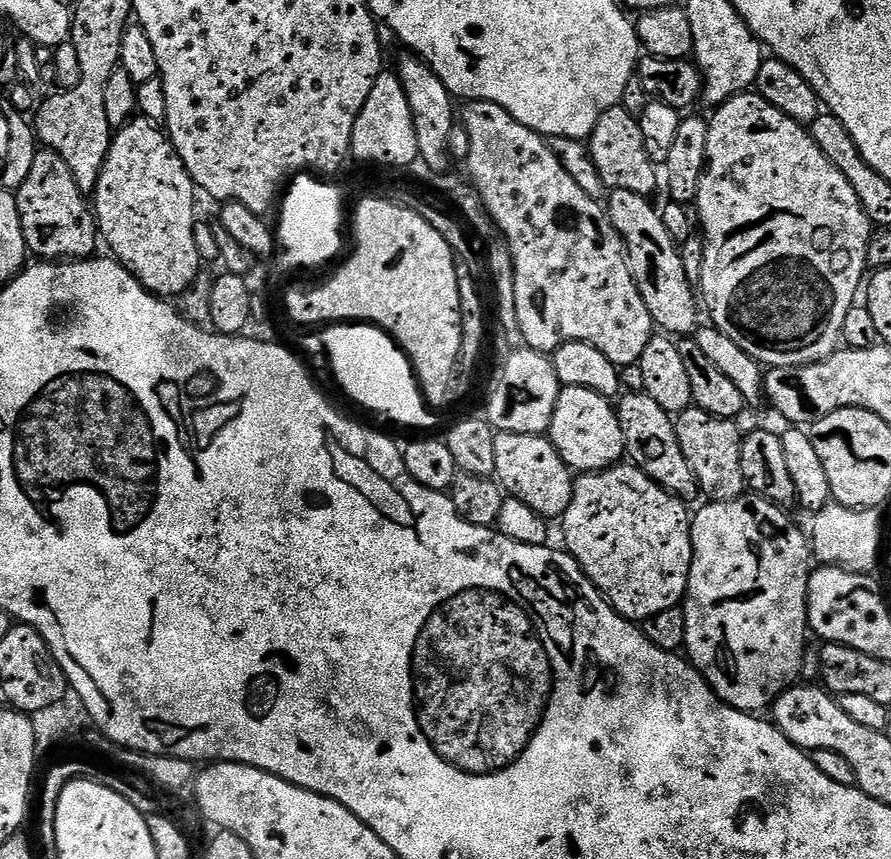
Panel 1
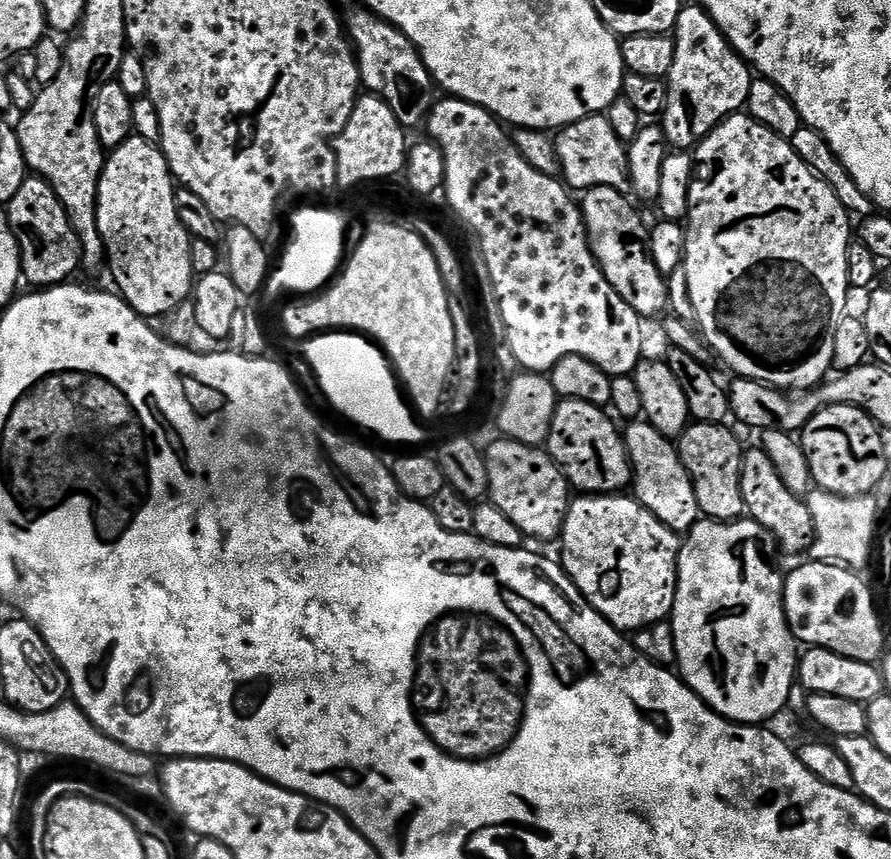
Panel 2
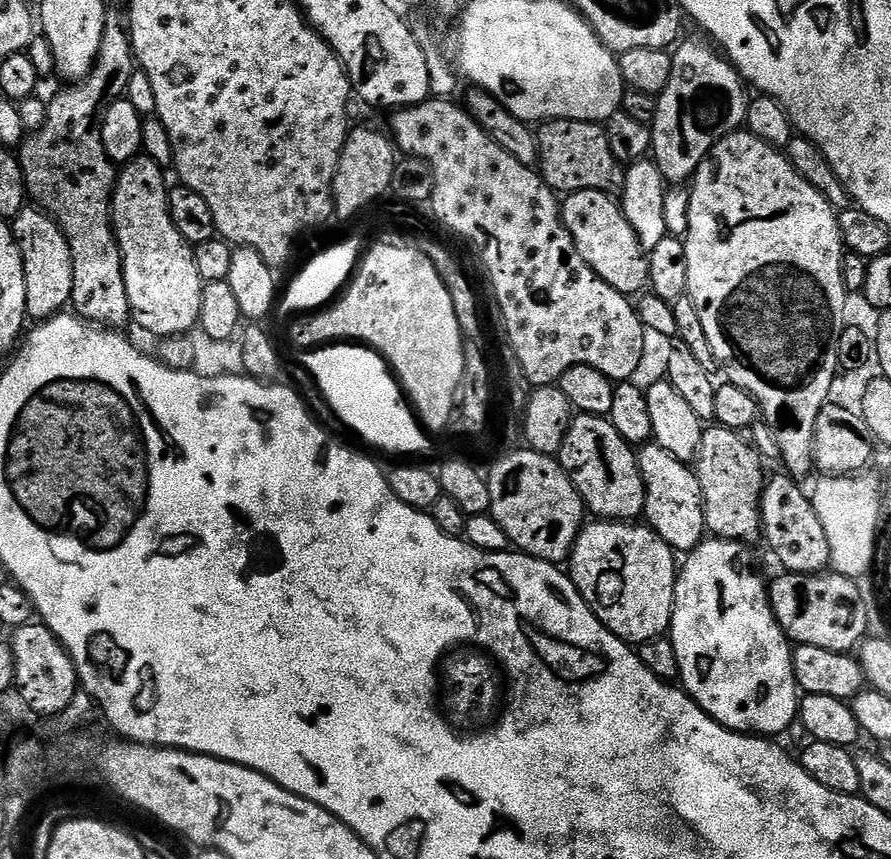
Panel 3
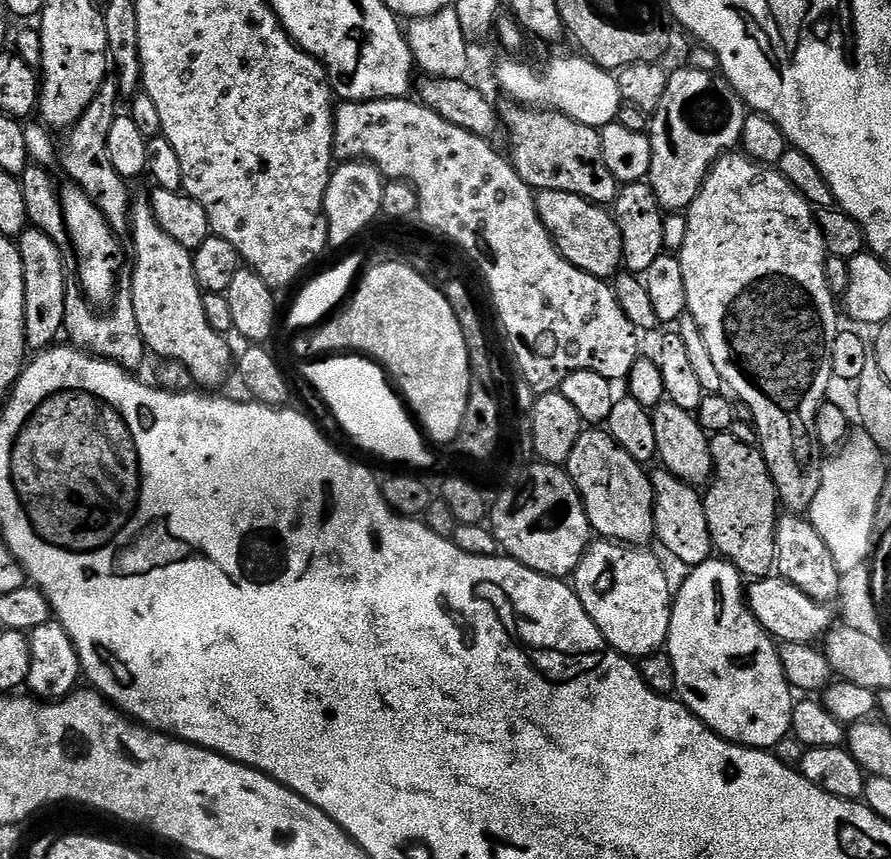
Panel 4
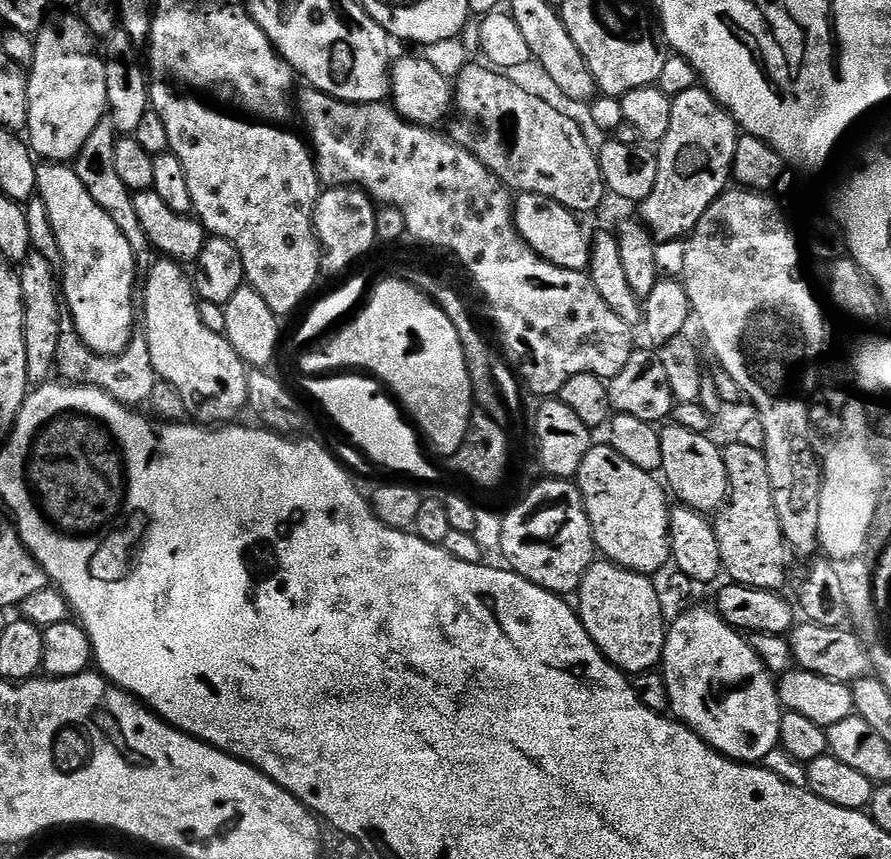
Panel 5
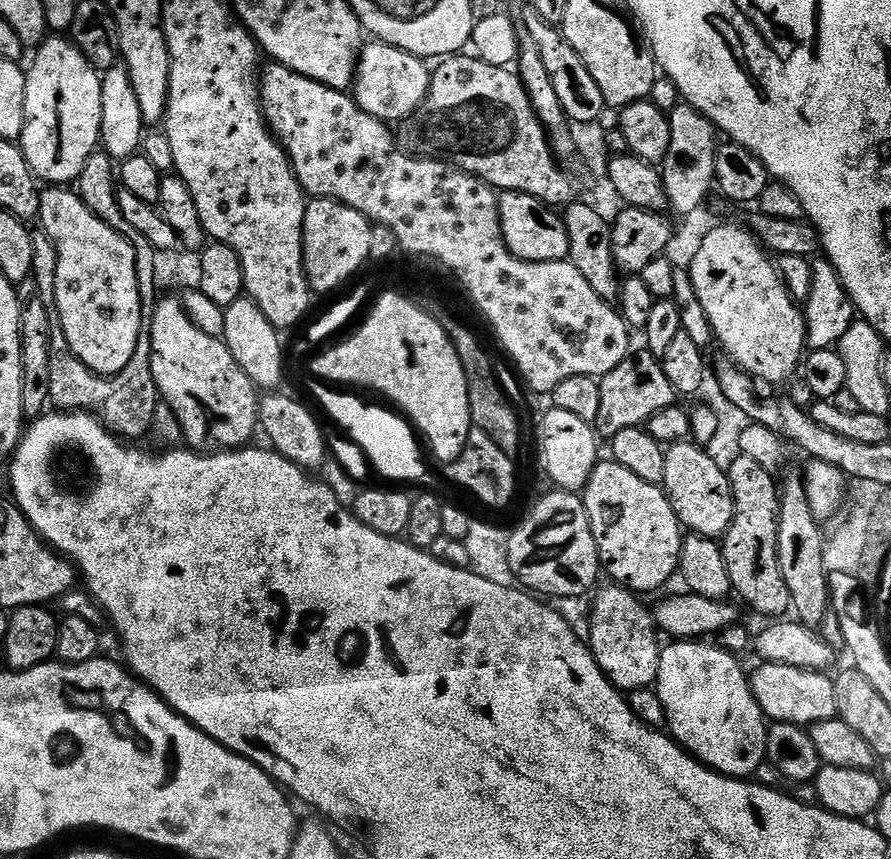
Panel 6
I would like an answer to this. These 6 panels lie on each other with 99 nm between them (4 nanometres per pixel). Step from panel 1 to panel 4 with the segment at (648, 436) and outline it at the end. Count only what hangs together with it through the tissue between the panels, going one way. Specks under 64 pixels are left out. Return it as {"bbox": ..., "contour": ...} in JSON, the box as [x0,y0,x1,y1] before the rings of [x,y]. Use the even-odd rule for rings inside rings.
{"bbox":[651,470,714,569],"contour":[[[663,470],[651,473],[654,494],[655,539],[676,560],[694,569],[702,562],[713,559],[714,549],[710,526],[706,526],[706,510],[703,495],[693,485],[682,482],[674,474]]]}

